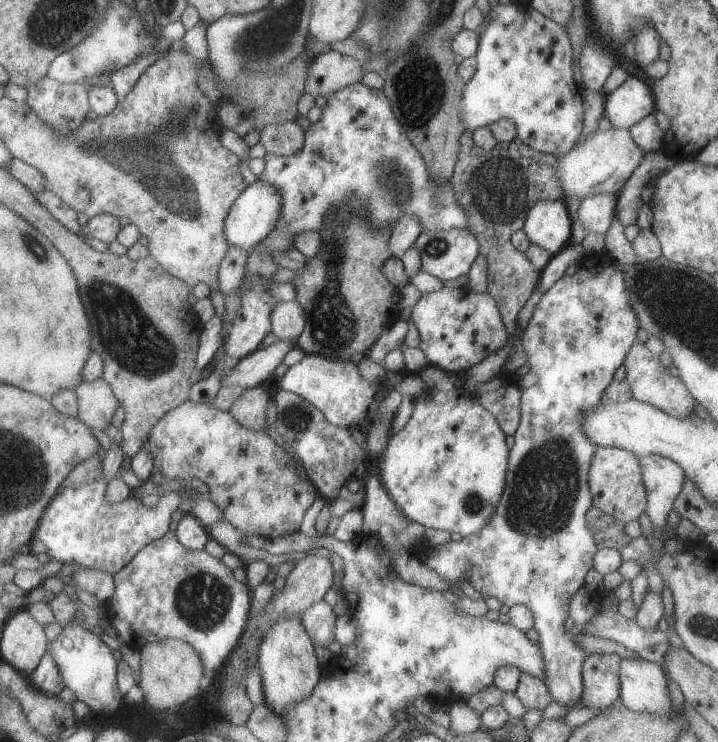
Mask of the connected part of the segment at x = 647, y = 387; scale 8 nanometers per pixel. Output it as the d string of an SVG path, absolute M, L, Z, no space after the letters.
M635 340L631 348L627 351L622 364L625 367L625 379L631 388L632 398L661 410L673 418L687 418L699 407L693 396L685 388L685 385L678 377L674 377L669 372L669 367L664 367L657 354L649 352L644 344Z

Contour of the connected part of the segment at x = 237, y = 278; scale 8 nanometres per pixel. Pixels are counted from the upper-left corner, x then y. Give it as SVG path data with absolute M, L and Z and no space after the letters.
M228 246L217 272L217 286L223 296L235 294L235 290L242 286L245 275L245 260L247 260L245 250L241 250L237 246Z

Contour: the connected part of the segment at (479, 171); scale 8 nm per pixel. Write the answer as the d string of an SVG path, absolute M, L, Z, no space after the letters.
M465 129L459 137L459 152L449 179L457 204L469 218L467 229L477 239L478 250L487 262L486 292L497 302L508 340L514 340L515 349L519 349L522 335L517 338L517 314L538 286L540 271L524 253L513 248L510 236L522 228L526 214L535 202L563 198L563 190L555 176L555 160L557 158L551 154L525 146L517 136L508 143L497 142L491 150L481 150L474 145L472 132Z

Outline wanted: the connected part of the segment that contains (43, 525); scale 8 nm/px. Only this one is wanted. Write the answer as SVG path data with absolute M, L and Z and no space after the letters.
M99 477L93 482L80 482L77 486L60 488L51 498L37 522L37 528L33 530L33 538L45 546L44 553L49 559L57 560L59 564L72 564L74 570L91 568L113 575L117 570L121 570L141 547L161 538L161 535L168 531L171 514L179 503L185 500L180 498L179 493L185 495L185 492L189 492L182 487L179 492L174 487L167 494L159 496L155 506L147 508L141 504L140 499L132 496L109 504L105 500L105 486L105 480Z

